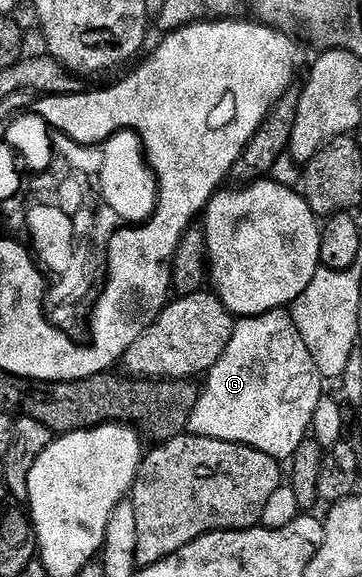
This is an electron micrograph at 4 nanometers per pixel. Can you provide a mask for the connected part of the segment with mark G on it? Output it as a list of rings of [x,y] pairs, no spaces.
[[[284,309],[242,317],[234,325],[223,356],[219,356],[219,360],[209,369],[205,380],[205,387],[199,390],[193,411],[189,413],[188,433],[197,434],[200,438],[238,442],[267,452],[278,460],[292,459],[299,444],[310,433],[315,408],[323,397],[322,374],[317,370],[310,352],[307,352],[291,314]]]

